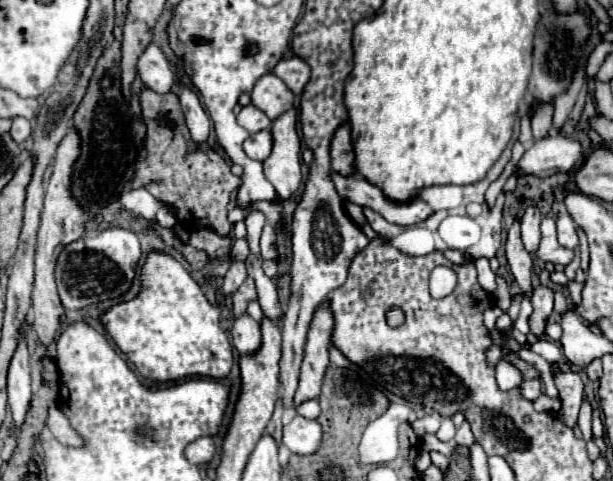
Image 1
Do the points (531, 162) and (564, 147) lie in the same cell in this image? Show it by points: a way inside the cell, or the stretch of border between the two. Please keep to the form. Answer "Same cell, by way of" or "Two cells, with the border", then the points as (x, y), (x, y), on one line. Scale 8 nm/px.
Same cell, by way of (546, 150)

